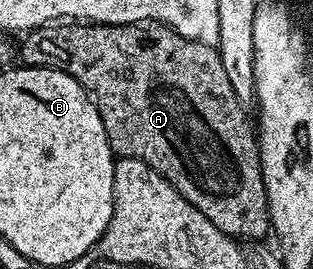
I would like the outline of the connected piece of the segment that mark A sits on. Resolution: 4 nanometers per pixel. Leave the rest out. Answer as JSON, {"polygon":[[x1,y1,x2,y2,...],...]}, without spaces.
{"polygon":[[53,22,45,27,32,29,21,40,24,41,21,42,20,48,18,44,18,56,24,59,21,61,27,67,57,68,60,72,70,74,70,78,74,78,83,86,85,92,92,97,93,104,96,105,98,114,102,118,102,126,106,130,106,138,117,157,129,156,146,162,146,166,150,166,158,174,162,174,162,178,166,178,170,182,170,186,174,186,174,190,178,190,178,194,182,194,182,198,186,198,186,202,190,202,195,208,202,210,202,214,206,214,206,218,210,218,210,222,214,222,214,226,218,226,218,230,222,230,227,236,240,242,260,242,265,239,264,235,269,235,268,195,264,185,264,175,260,169,258,132,253,121,252,124,248,121,249,109,238,98,238,94,234,94,234,86,230,86,230,78,226,78,226,69,222,66,219,51,213,45,186,38,182,34,178,34,169,24,159,22,142,24]]}

